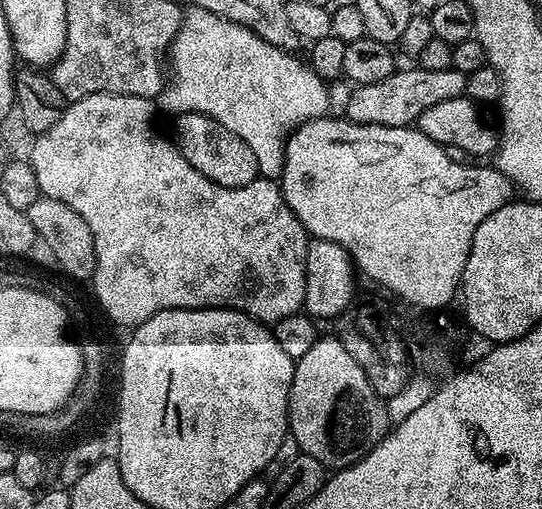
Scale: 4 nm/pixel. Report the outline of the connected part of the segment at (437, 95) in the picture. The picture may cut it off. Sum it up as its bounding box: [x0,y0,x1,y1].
[344,66,466,128]

